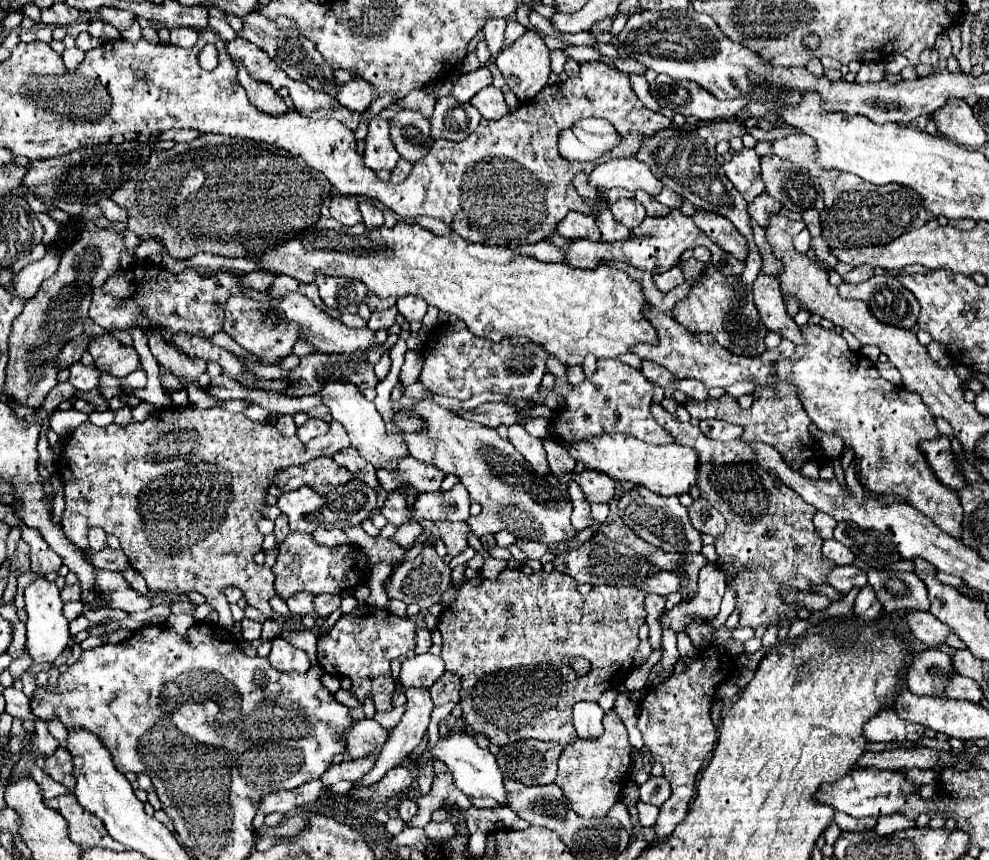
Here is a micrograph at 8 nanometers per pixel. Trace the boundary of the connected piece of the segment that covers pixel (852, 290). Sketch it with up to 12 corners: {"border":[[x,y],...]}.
{"border":[[893,276],[843,282],[839,296],[867,302],[887,326],[917,324],[919,302]]}

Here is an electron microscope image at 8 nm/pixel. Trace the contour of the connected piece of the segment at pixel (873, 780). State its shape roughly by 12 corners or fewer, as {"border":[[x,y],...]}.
{"border":[[855,768],[815,798],[853,818],[883,818],[917,786],[899,772]]}

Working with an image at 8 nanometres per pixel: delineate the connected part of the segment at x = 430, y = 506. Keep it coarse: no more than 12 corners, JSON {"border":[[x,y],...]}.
{"border":[[463,484],[449,492],[415,498],[415,522],[467,522],[469,492]]}

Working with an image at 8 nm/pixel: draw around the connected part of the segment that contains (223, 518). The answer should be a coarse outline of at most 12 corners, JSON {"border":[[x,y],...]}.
{"border":[[190,404],[79,424],[61,454],[65,536],[99,526],[151,592],[225,588],[269,620],[255,564],[275,472],[301,444]]}

